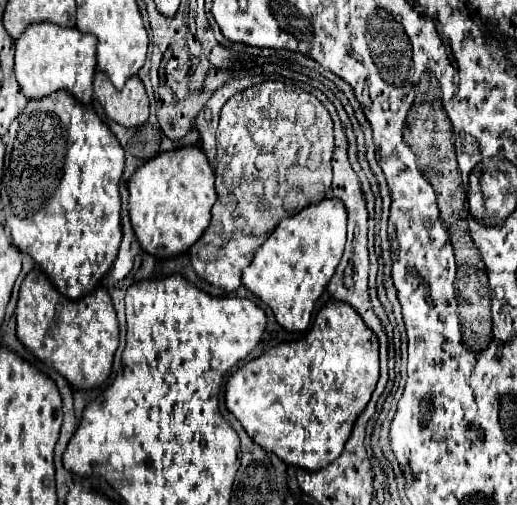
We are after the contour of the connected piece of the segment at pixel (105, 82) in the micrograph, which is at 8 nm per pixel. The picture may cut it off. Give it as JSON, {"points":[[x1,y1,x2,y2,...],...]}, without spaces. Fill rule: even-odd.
{"points":[[95,73,95,99,103,105,107,117,125,127,139,127,149,119,149,99,137,75,127,79,123,89,115,89,107,73]]}

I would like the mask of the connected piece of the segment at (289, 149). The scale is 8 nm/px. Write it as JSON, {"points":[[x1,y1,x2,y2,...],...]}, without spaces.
{"points":[[263,81,231,97,221,109,217,129,217,203,203,237,189,249,197,275,235,291,255,249,281,219,325,197,333,179,333,151,333,121,315,95,281,81]]}

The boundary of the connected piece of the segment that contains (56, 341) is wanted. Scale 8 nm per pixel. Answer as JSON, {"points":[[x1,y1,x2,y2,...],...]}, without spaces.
{"points":[[33,269,21,283,15,309,17,339,43,363,59,371,75,389,99,387,111,373,113,355,119,345,119,323,105,287,97,287,73,301,53,287,41,269]]}

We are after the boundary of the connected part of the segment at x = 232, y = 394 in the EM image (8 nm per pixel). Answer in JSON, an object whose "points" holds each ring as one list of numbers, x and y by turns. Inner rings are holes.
{"points":[[331,301,327,303,315,317,311,329,307,331,307,335,299,341,291,341,291,343,283,343,283,345,277,345,273,347,271,351,263,353,261,357,245,363,235,375,231,375,231,379,227,381,225,385,225,405,227,409,241,421,241,425,245,427,245,431,249,433,249,437,259,445,263,447,265,451,271,451,275,453,279,459,283,459,287,465,297,465,297,467,303,467,303,469,311,469,311,471,317,471,317,469,323,469,325,465,333,463,341,451,343,451,343,445,345,441,349,439,351,435,351,429,353,429,353,423,355,419,359,417,359,413,365,409,365,405,369,403,371,399,371,393,375,391,377,387,377,381,379,381,379,341,375,339,375,333,371,333,371,329,363,323,361,315,351,307,347,305,345,301]]}

